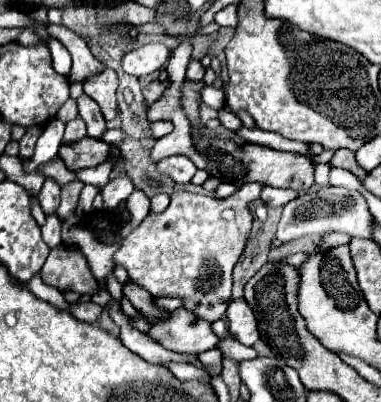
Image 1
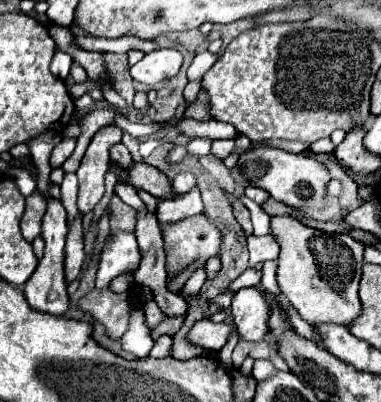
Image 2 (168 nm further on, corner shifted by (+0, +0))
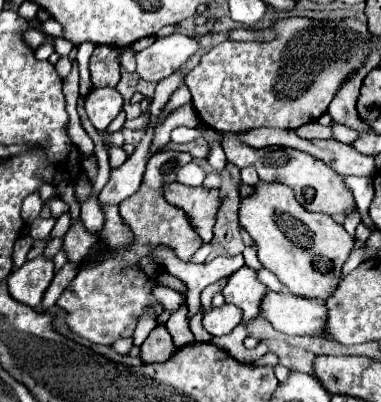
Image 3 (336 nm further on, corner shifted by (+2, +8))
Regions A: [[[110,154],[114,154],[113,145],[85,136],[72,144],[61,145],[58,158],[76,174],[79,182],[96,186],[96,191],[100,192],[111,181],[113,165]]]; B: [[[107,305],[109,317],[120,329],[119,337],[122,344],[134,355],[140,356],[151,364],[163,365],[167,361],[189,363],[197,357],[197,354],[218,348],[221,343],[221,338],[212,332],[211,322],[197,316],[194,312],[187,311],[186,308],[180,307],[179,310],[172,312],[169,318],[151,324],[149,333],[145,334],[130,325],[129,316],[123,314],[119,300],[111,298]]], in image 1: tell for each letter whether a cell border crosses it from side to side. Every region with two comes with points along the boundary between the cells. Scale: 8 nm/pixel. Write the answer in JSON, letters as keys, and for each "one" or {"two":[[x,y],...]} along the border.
{"A":{"two":[[110,160],[95,166],[79,169],[75,173]]},"B":{"two":[[147,334],[168,349],[189,354],[193,358]]}}

